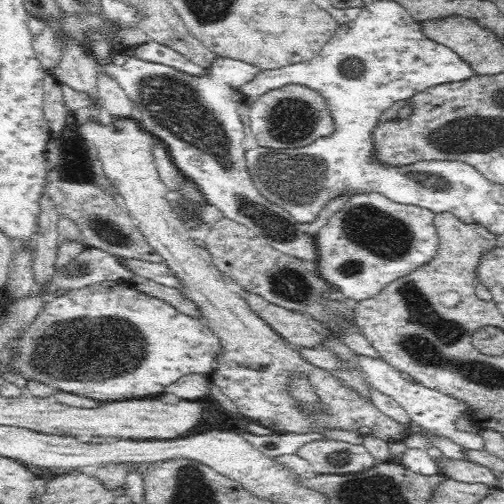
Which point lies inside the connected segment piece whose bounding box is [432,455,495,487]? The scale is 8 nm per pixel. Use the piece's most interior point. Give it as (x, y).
(462, 470)

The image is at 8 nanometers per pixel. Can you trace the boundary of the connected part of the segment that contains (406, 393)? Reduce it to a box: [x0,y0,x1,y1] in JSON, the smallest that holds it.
[356,353,482,449]

